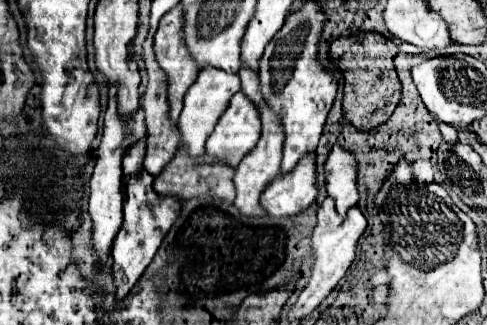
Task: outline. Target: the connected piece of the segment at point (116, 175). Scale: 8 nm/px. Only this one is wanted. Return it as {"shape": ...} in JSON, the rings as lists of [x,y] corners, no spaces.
{"shape":[[[110,86],[108,110],[104,114],[104,134],[102,134],[102,142],[98,146],[98,160],[96,160],[94,176],[90,180],[90,188],[92,188],[90,216],[94,222],[92,242],[94,242],[94,250],[98,252],[98,260],[102,264],[108,260],[110,246],[116,238],[116,232],[122,226],[122,154],[120,154],[120,146],[124,146],[124,142],[128,142],[128,134],[132,134],[132,138],[136,138],[136,140],[144,138],[144,114],[140,114],[140,110],[136,110],[136,114],[132,114],[132,126],[128,126],[128,122],[120,122],[120,114],[116,114],[116,86]]]}

